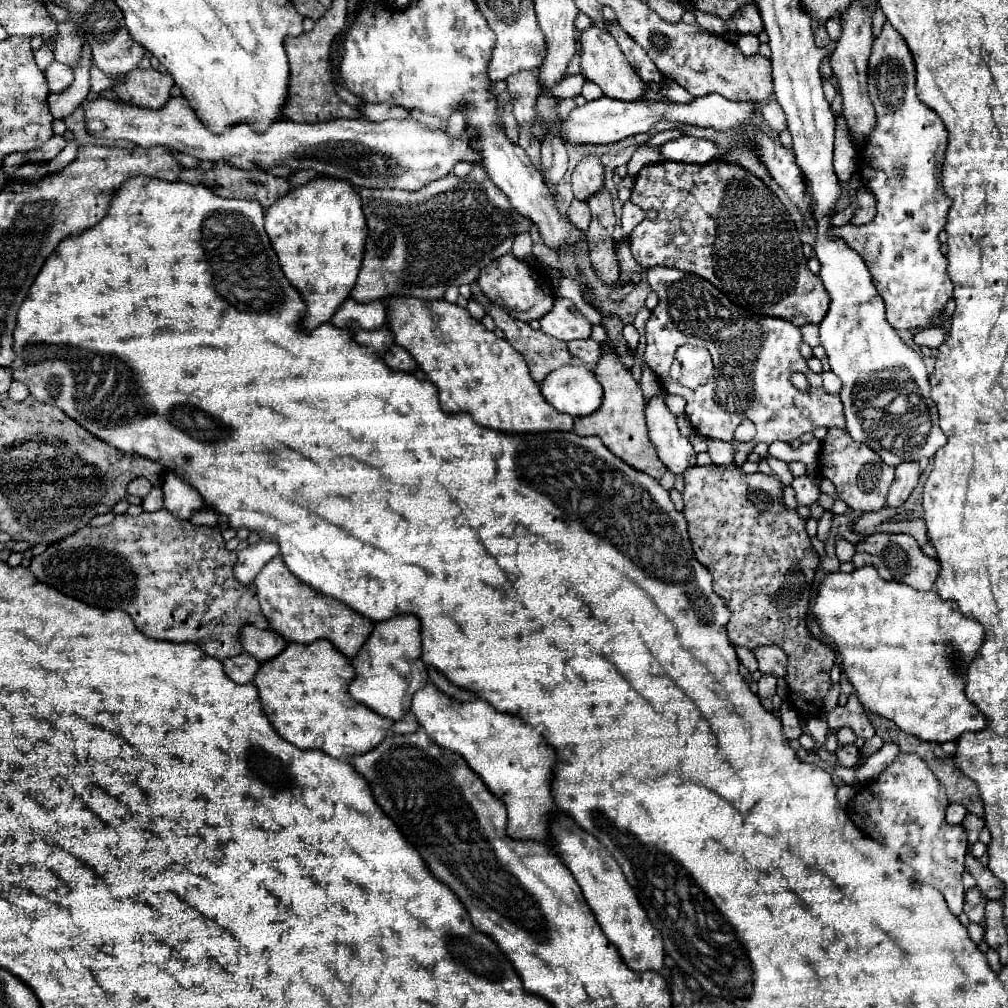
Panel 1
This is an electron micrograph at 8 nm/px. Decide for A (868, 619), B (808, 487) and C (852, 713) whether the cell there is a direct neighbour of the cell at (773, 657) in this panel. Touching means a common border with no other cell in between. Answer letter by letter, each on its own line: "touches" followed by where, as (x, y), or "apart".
A: apart
B: apart
C: apart

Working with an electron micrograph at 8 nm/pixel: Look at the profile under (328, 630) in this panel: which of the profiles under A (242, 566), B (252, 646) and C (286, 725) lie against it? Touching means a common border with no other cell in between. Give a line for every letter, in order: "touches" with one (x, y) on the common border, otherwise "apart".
A: touches (264, 565)
B: touches (280, 634)
C: touches (326, 640)

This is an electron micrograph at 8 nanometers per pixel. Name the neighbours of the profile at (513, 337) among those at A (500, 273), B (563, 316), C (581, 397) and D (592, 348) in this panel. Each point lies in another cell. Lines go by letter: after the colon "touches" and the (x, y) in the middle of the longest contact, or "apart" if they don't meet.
A: touches (498, 305)
B: touches (552, 336)
C: touches (554, 370)
D: touches (570, 351)

